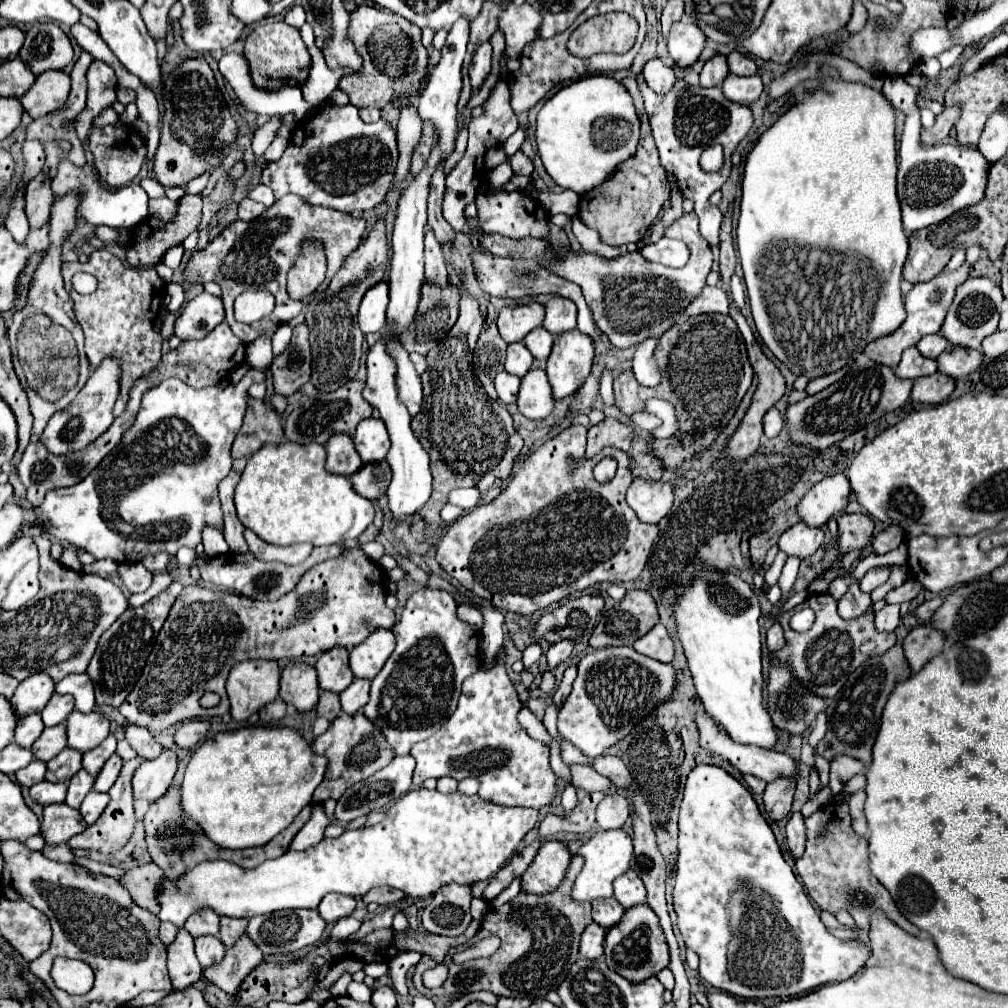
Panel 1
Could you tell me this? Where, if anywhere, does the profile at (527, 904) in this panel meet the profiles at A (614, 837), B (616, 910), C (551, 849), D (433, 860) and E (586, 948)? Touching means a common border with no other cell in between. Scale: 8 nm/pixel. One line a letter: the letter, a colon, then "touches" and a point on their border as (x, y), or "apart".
A: touches (575, 879)
B: touches (591, 911)
C: touches (557, 885)
D: apart
E: touches (580, 938)

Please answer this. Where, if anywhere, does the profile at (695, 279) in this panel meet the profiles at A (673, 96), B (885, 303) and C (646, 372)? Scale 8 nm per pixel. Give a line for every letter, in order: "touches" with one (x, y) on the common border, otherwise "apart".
A: touches (699, 231)
B: apart
C: touches (646, 338)

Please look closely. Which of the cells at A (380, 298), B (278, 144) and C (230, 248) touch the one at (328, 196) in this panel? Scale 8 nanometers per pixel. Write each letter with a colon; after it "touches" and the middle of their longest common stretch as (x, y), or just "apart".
A: apart
B: touches (280, 154)
C: touches (317, 205)

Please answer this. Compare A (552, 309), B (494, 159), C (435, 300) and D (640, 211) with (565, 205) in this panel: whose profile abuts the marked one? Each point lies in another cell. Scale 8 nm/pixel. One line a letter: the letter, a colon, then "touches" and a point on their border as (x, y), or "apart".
A: apart
B: apart
C: apart
D: touches (577, 204)

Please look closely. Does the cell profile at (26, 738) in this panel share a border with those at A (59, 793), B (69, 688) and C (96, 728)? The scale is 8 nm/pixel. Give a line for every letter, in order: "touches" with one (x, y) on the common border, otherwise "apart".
A: apart
B: apart
C: apart

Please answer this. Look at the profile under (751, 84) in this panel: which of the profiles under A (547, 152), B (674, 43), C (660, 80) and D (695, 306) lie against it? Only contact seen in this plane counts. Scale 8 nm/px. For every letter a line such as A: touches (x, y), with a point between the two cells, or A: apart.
A: apart
B: apart
C: apart
D: apart

